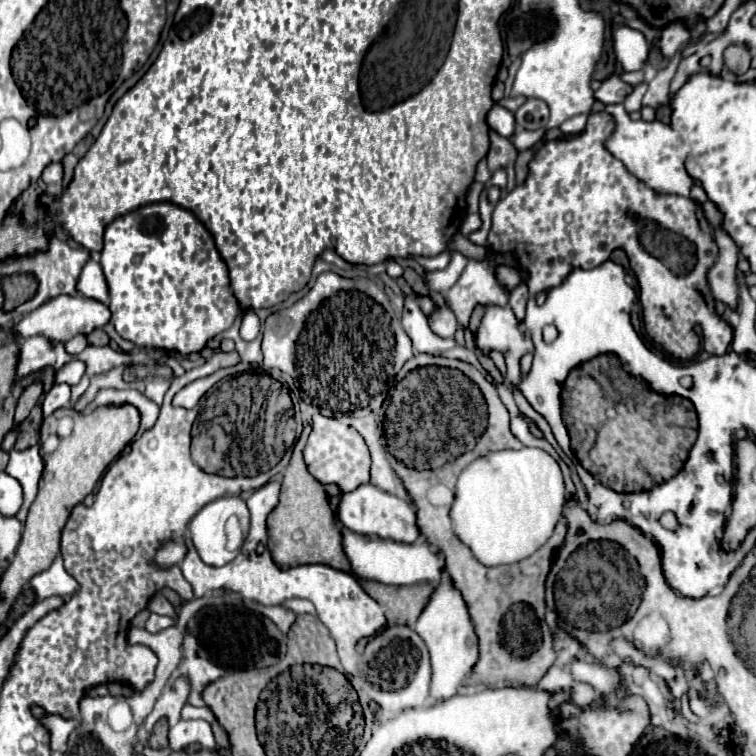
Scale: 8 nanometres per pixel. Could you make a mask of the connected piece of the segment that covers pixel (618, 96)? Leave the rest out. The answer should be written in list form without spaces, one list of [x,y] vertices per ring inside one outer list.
[[[615,74],[601,82],[601,88],[595,92],[595,98],[603,104],[619,104],[629,96],[629,92],[633,92],[633,86],[623,82],[621,76]]]

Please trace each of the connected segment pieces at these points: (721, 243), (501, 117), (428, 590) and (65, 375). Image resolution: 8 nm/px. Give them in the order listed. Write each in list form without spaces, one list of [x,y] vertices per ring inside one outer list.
[[[715,230],[715,242],[719,246],[719,258],[715,266],[709,270],[709,288],[715,300],[723,302],[731,310],[739,304],[739,288],[737,288],[737,246],[735,242],[721,230]]]
[[[493,104],[493,108],[487,112],[487,124],[499,132],[501,136],[511,136],[515,132],[515,118],[513,118],[513,112],[509,112],[507,108],[499,106],[499,104]]]
[[[359,578],[363,590],[377,600],[387,616],[389,624],[409,624],[413,626],[419,618],[419,610],[425,608],[429,596],[433,594],[431,584],[411,584],[411,586],[387,586],[375,580]]]
[[[71,360],[55,374],[55,382],[65,382],[65,384],[73,386],[83,378],[83,374],[85,374],[85,362]]]

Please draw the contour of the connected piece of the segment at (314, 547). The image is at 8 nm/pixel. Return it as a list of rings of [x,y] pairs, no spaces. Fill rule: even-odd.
[[[309,426],[303,428],[299,440],[295,442],[291,462],[283,476],[279,504],[267,518],[269,550],[279,568],[299,566],[299,564],[327,564],[331,568],[351,572],[351,564],[349,558],[345,556],[343,542],[341,542],[343,540],[341,528],[335,520],[339,504],[329,504],[327,486],[321,484],[315,476],[311,476],[303,460],[303,448],[309,432],[311,432]]]

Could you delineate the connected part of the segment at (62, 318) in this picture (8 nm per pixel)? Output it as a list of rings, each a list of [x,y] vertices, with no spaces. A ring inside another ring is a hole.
[[[61,294],[61,296],[55,296],[53,300],[41,304],[37,310],[23,314],[19,320],[15,320],[13,332],[21,338],[29,338],[29,336],[39,334],[39,336],[45,336],[45,338],[51,338],[57,342],[67,342],[77,334],[89,334],[91,330],[105,326],[109,322],[109,318],[111,318],[111,312],[105,304],[85,298],[81,294],[77,294],[77,296]]]

